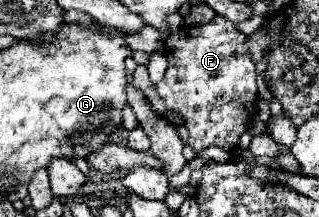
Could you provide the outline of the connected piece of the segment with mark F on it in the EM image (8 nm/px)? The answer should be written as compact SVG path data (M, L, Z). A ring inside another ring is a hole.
M216 16L202 28L184 26L166 40L164 56L168 70L156 86L166 108L184 120L188 130L188 146L196 154L216 144L224 150L238 146L238 140L248 132L258 100L256 66L244 46L244 34L224 16Z

